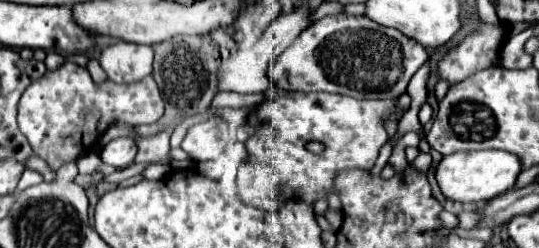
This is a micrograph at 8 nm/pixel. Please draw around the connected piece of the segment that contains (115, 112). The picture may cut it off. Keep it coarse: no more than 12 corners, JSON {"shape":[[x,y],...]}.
{"shape":[[66,61],[20,99],[18,127],[50,171],[114,123],[156,123],[152,75],[94,83]]}

